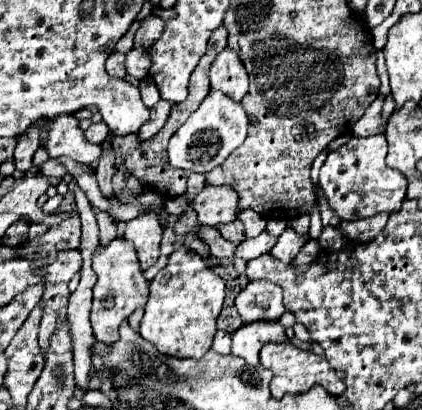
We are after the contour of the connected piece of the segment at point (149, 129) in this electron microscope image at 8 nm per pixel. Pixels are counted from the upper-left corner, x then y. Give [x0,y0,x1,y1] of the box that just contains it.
[138,100,172,140]

